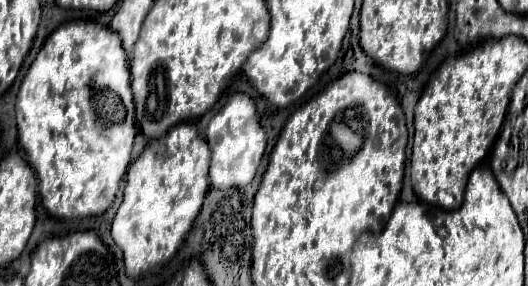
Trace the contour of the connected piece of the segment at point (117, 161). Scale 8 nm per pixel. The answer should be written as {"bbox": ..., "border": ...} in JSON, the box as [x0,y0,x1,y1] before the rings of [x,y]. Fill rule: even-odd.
{"bbox":[16,22,136,218],"border":[[[94,22],[62,24],[32,62],[16,98],[18,144],[38,176],[44,208],[56,218],[88,218],[108,210],[124,178],[136,136],[134,98],[124,48],[116,32]]]}

